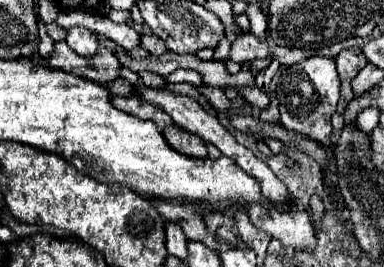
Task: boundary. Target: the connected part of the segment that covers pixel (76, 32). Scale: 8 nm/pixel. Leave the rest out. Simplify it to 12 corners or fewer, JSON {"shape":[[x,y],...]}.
{"shape":[[84,27],[68,29],[64,41],[74,53],[92,57],[96,35]]}

